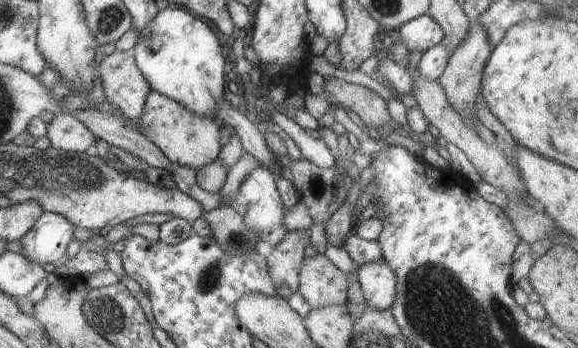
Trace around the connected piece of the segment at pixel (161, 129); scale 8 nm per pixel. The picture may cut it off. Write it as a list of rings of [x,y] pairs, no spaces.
[[[151,91],[146,99],[140,123],[144,127],[144,136],[150,139],[165,156],[168,163],[178,163],[194,171],[206,167],[218,158],[222,149],[222,135],[220,135],[221,124],[216,119],[198,117],[184,109],[174,99]]]

